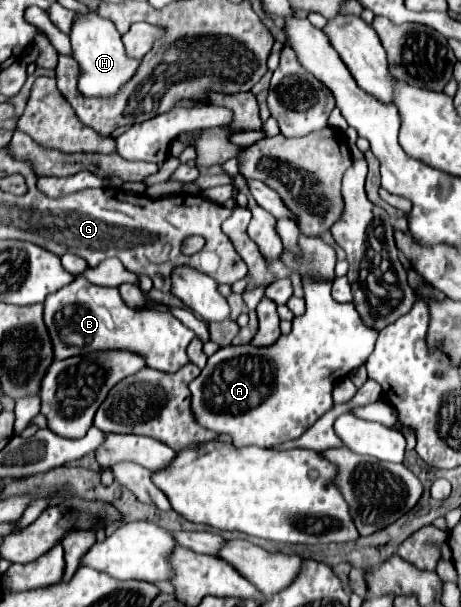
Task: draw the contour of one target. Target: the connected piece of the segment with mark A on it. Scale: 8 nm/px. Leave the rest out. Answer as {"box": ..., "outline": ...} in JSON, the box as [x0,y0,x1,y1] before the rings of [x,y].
{"box":[189,280,379,446],"outline":[[[305,280],[305,300],[307,312],[293,320],[293,330],[287,336],[281,336],[269,348],[253,348],[249,344],[241,346],[223,346],[213,356],[209,356],[207,366],[201,374],[189,384],[191,406],[197,422],[203,428],[215,430],[219,434],[229,434],[231,442],[241,446],[279,446],[289,440],[299,438],[309,430],[331,406],[331,390],[339,378],[349,376],[355,368],[365,364],[373,352],[379,332],[367,326],[353,304],[341,304],[331,296],[331,282],[313,282]]]}

